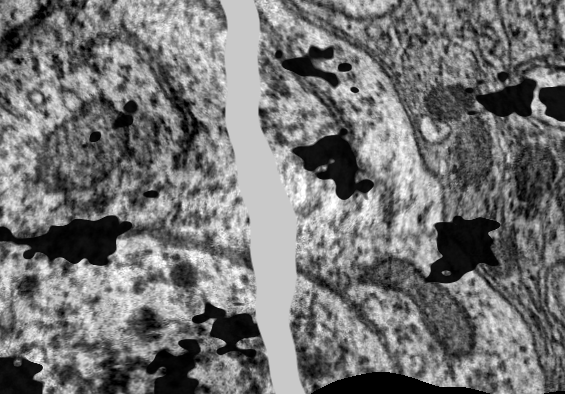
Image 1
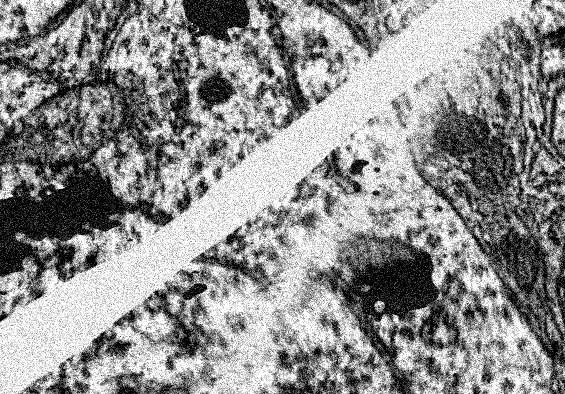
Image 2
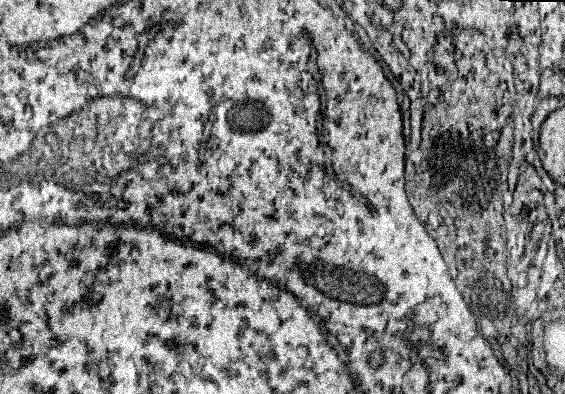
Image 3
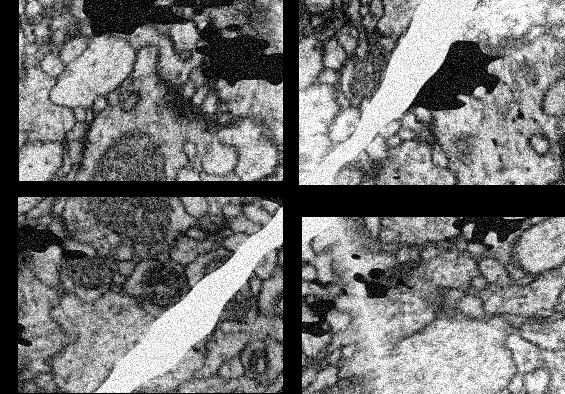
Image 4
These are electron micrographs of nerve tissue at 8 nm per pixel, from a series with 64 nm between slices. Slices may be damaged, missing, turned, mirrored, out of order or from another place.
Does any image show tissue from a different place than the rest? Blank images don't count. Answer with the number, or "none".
4

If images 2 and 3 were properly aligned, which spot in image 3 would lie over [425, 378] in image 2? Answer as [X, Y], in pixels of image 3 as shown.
[382, 380]

